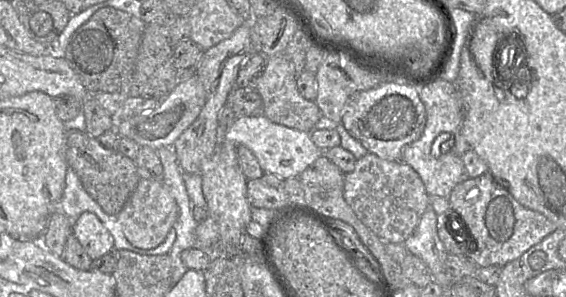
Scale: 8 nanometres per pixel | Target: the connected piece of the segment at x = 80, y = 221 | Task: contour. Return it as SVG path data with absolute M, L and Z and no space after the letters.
M83 212L73 220L72 233L92 260L102 257L115 248L113 235L93 212Z

